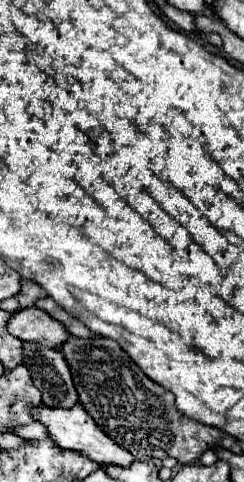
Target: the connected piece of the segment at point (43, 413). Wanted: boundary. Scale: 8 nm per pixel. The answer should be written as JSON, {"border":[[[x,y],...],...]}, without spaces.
{"border":[[[40,403],[38,407],[32,407],[30,413],[32,413],[34,421],[40,421],[46,427],[48,437],[62,449],[78,451],[100,465],[110,465],[110,463],[112,465],[130,465],[134,461],[134,457],[126,449],[122,449],[112,439],[108,439],[106,433],[102,433],[102,429],[94,423],[94,419],[90,419],[90,415],[86,415],[86,411],[80,403],[76,403],[70,409],[60,409],[60,407],[52,409],[52,407],[46,407]]]}

